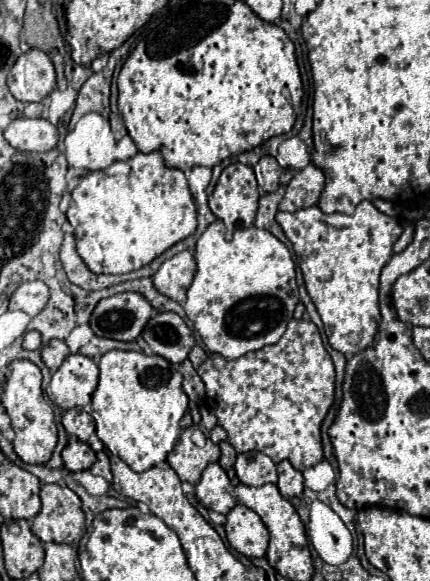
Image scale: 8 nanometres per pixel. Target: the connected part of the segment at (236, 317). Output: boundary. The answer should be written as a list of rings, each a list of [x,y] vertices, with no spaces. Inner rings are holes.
[[[216,219],[196,243],[196,275],[184,303],[204,345],[226,359],[274,345],[286,331],[298,303],[296,265],[290,251],[272,233],[256,227],[240,229],[232,241],[224,239],[224,223]]]

